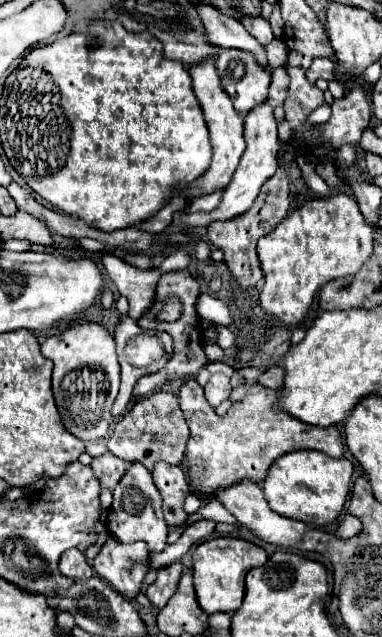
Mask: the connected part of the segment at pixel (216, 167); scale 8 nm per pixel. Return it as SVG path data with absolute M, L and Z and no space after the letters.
M208 60L204 64L194 66L190 70L190 76L192 76L194 94L200 100L200 106L202 106L202 112L204 112L204 118L206 118L206 124L208 124L208 130L210 130L210 142L212 142L214 154L212 154L210 168L200 176L200 180L194 180L194 184L188 184L186 188L182 188L182 192L178 192L186 200L200 198L200 196L206 196L206 194L212 194L212 192L218 192L218 190L226 190L226 186L230 184L232 174L234 174L234 170L236 170L236 166L242 158L242 152L244 152L242 116L234 110L230 96L220 88L220 76L216 72L214 62Z

